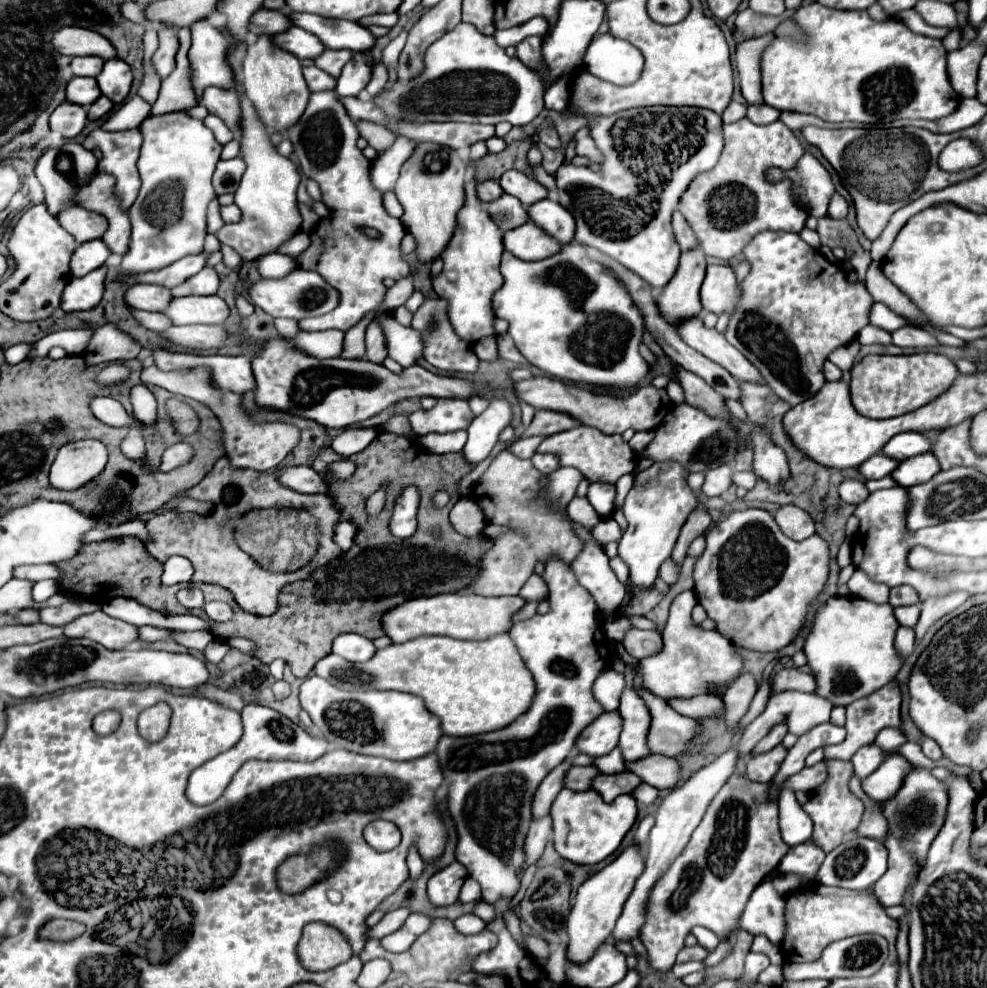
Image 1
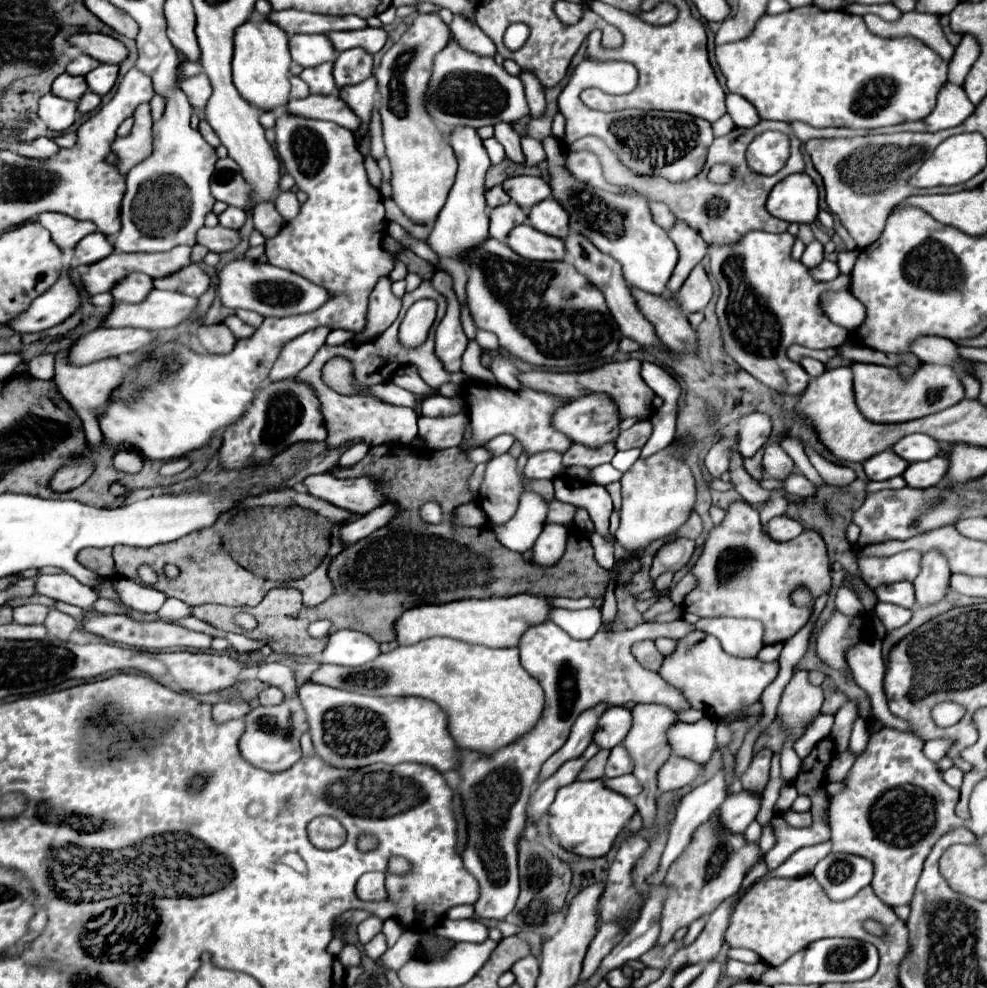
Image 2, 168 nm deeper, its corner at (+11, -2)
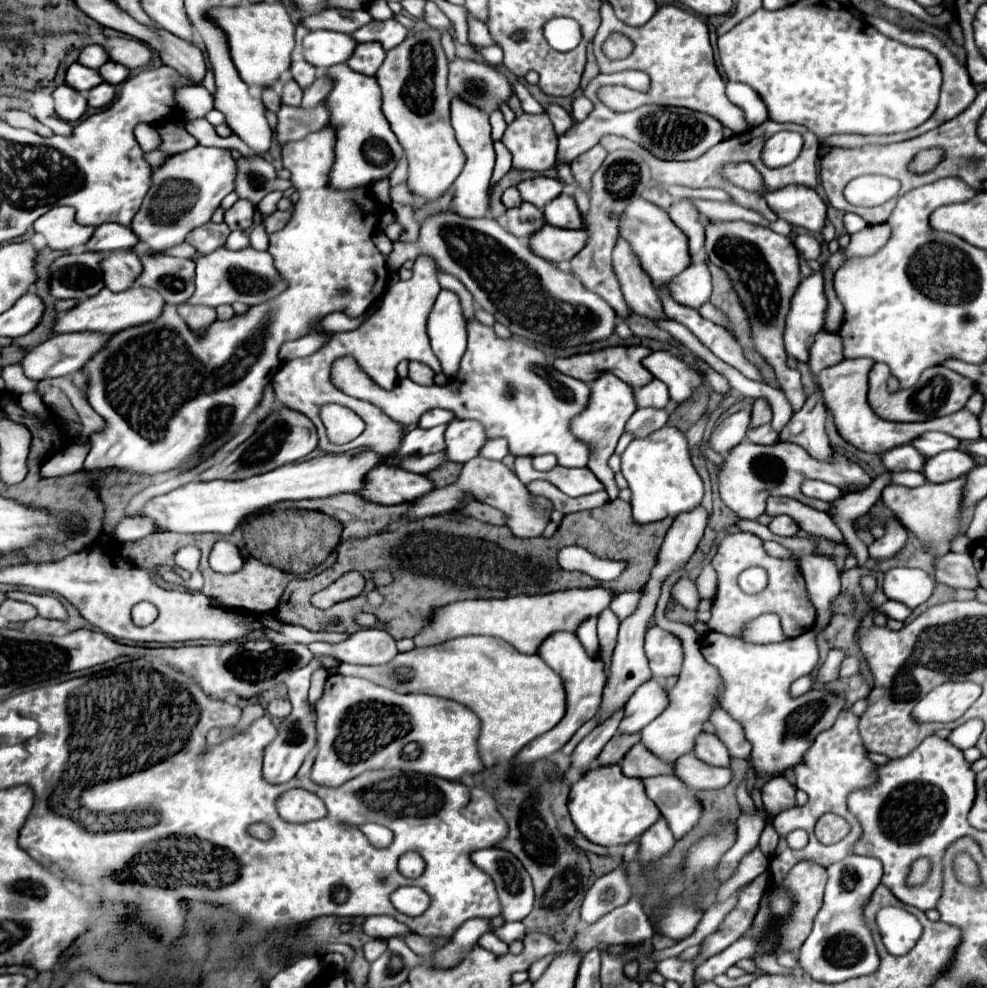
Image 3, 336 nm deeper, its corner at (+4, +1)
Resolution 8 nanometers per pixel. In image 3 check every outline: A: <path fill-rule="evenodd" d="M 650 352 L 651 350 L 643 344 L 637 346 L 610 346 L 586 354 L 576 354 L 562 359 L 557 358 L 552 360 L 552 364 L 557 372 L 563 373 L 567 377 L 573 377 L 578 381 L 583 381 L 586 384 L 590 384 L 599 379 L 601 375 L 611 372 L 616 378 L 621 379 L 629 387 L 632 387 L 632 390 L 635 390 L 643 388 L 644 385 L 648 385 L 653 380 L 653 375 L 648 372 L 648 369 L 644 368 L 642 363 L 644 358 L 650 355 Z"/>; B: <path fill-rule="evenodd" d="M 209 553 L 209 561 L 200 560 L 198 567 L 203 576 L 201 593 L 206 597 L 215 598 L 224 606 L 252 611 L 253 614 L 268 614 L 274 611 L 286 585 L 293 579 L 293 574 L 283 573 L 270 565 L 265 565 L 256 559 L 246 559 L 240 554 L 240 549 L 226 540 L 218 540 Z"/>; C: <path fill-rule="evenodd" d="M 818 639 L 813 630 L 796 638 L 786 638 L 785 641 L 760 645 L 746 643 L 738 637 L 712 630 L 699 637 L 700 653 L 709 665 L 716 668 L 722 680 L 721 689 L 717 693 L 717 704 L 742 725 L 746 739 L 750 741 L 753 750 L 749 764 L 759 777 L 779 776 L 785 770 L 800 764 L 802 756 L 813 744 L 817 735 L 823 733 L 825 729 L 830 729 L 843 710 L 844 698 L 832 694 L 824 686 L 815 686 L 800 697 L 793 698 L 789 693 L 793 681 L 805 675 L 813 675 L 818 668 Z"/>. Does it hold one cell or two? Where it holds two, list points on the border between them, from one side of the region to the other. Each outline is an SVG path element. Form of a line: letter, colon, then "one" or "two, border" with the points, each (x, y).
A: one
B: two, border (208, 561), (209, 566), (213, 570), (223, 573), (238, 571), (244, 563)
C: one

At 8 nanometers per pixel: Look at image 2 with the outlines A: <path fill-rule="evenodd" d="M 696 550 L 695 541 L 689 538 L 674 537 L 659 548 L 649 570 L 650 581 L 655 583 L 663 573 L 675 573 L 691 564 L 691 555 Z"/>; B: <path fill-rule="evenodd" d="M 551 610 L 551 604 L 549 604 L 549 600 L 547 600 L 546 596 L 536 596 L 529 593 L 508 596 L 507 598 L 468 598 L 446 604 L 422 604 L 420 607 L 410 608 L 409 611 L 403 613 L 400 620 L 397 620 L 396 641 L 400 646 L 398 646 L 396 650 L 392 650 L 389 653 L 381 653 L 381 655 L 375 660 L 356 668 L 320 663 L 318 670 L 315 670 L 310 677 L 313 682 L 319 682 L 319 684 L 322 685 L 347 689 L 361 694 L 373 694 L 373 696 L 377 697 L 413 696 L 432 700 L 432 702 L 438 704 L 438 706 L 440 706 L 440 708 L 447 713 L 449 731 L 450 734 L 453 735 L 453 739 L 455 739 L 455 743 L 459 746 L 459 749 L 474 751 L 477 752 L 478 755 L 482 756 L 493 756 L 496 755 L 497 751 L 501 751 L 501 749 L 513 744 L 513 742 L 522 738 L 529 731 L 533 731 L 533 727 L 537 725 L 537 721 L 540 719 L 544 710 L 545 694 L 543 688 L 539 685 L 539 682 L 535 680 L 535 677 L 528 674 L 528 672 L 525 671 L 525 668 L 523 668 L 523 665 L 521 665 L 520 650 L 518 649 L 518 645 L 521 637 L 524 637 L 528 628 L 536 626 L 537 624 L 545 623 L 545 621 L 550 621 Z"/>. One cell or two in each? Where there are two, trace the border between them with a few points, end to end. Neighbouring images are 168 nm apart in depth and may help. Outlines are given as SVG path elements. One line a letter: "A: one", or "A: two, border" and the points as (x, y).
A: one
B: two, border (400, 646), (411, 645), (429, 637), (445, 636), (495, 648), (517, 647)

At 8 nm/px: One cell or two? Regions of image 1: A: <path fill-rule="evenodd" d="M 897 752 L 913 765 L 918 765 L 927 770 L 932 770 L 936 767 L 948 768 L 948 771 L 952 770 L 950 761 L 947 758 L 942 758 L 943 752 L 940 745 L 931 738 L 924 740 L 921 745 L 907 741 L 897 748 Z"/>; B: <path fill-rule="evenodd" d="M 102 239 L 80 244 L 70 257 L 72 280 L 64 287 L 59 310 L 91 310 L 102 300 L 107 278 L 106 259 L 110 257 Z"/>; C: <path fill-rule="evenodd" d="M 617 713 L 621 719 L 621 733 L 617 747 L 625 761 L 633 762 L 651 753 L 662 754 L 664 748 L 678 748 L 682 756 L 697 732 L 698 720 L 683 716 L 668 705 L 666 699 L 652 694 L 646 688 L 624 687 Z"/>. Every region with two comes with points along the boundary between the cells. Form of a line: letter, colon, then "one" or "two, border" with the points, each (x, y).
A: two, border (921, 745), (921, 751), (931, 759), (941, 757)
B: two, border (104, 264), (96, 269), (92, 269), (81, 277), (72, 277)
C: two, border (635, 689), (638, 697), (646, 706), (650, 717), (646, 734), (646, 746), (650, 753)

